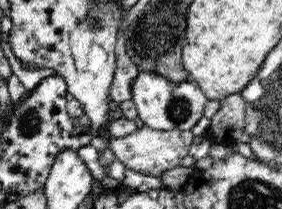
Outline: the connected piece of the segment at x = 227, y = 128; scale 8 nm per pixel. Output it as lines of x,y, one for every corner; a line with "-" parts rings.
236,93
228,95
220,102
220,108
210,119
210,127
204,137
212,144
230,145
245,143
249,145
250,134
246,132
246,101

